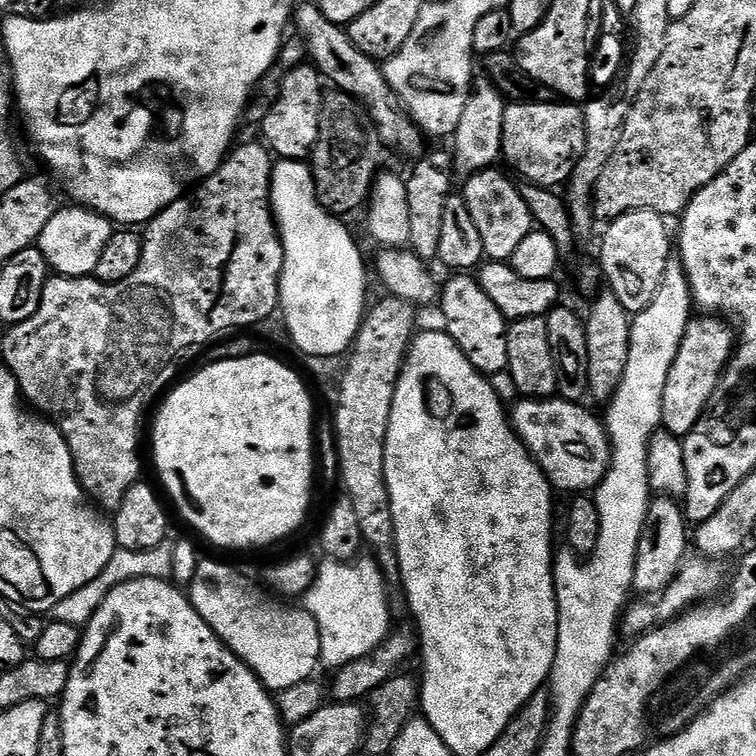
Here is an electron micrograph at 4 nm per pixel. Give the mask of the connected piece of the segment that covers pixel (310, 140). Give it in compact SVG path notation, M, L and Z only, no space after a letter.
M303 62L297 68L292 68L284 76L284 81L280 84L280 93L276 96L276 101L268 108L268 113L264 116L264 137L263 143L277 157L280 156L284 162L300 162L303 158L311 157L312 149L318 142L320 133L320 103L324 96L320 93L322 77L320 72L311 63Z

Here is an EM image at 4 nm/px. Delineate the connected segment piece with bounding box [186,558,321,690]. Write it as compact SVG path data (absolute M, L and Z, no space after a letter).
M204 558L199 561L186 592L200 617L257 676L260 683L269 690L279 690L309 679L316 664L318 668L321 663L320 631L318 622L314 622L314 618L303 607L291 608L288 605L291 603L281 602L263 587L260 588L255 588L230 565Z

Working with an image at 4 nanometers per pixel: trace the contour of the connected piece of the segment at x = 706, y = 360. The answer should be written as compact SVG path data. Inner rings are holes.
M707 314L689 319L678 354L670 366L666 386L662 390L660 423L663 431L681 438L688 435L692 427L700 420L700 415L708 407L710 398L724 374L724 365L732 359L734 351L734 328L727 319Z

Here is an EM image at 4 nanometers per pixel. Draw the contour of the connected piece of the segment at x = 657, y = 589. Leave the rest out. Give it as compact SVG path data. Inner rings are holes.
M657 495L648 505L648 513L642 526L642 534L638 538L638 554L634 562L634 578L632 588L640 591L639 595L644 598L655 597L662 592L670 581L680 572L680 565L685 563L690 552L690 525L684 518L684 509L671 496Z

